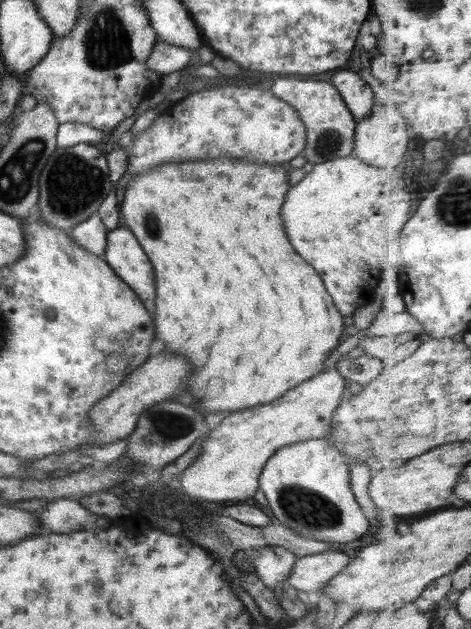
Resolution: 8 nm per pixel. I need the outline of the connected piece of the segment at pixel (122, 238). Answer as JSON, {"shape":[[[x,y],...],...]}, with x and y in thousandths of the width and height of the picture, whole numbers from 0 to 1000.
{"shape":[[[246,361],[229,367],[221,412],[295,471],[318,502],[327,506],[327,429],[272,361]]]}

